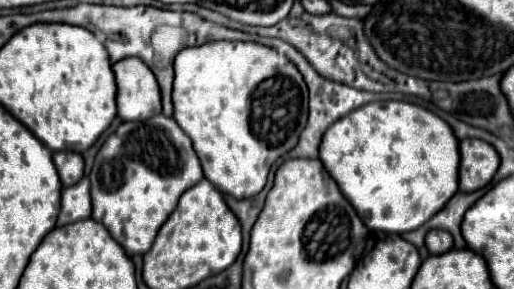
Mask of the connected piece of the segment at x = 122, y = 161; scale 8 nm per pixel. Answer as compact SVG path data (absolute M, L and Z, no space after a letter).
M156 115L148 121L122 123L98 149L88 175L92 219L102 223L128 255L144 255L162 223L174 211L178 197L202 177L190 137L172 117Z

